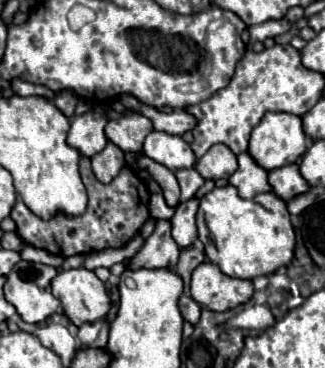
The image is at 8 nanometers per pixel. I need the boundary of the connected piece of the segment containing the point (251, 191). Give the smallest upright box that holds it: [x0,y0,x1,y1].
[229,152,273,198]

